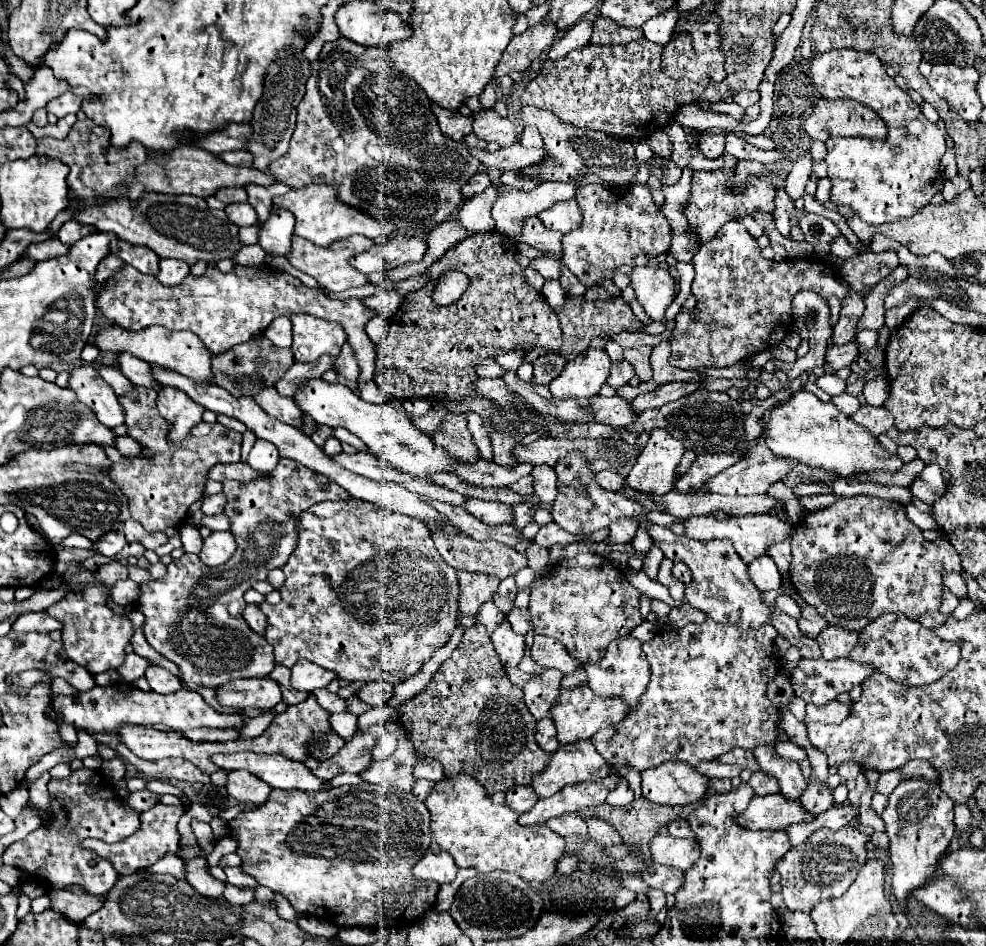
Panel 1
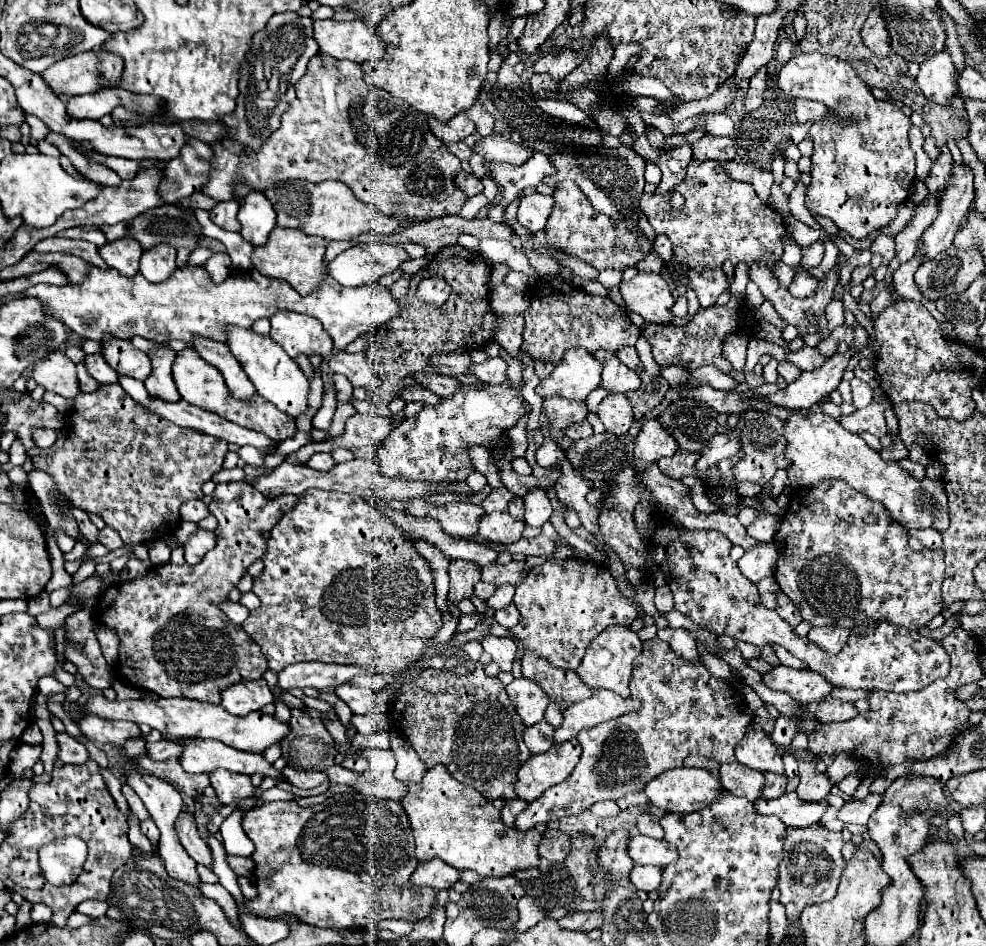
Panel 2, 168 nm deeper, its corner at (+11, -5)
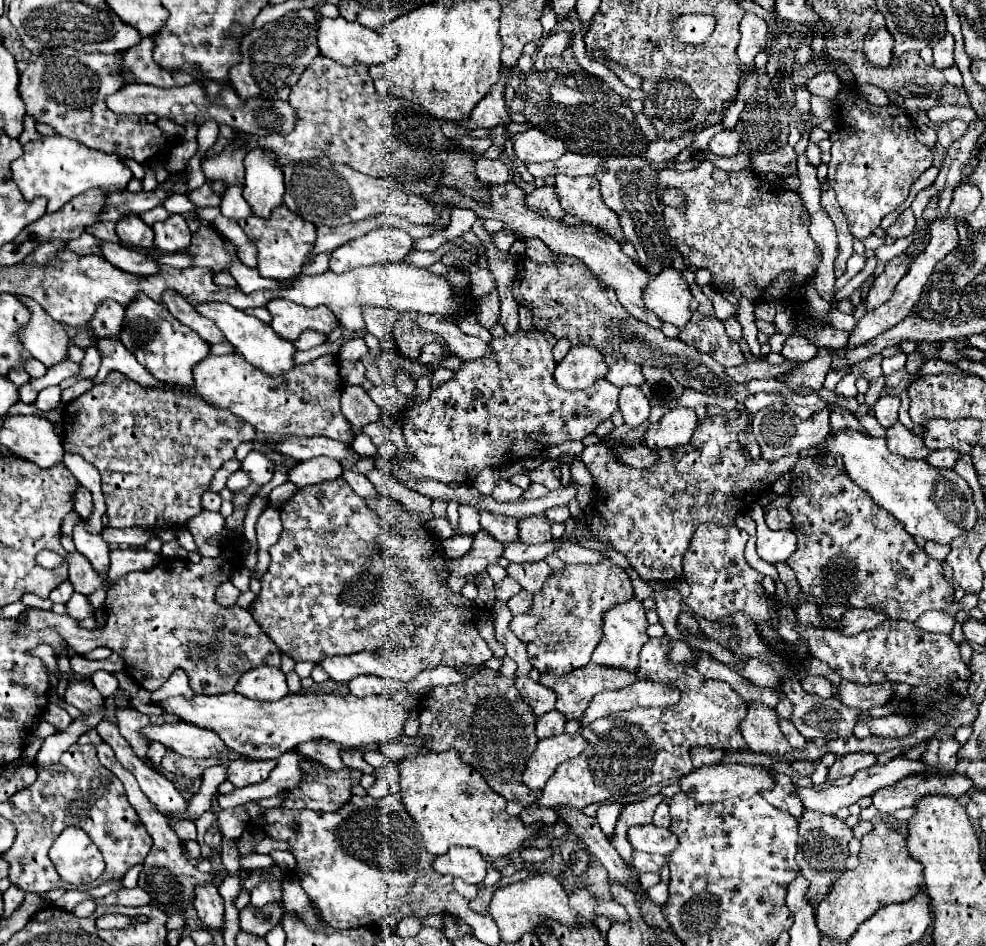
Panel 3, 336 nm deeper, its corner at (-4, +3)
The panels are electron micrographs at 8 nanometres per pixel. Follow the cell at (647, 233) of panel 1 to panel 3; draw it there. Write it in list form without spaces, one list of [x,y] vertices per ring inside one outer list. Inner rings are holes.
[[[556,176],[556,194],[564,212],[590,222],[594,228],[606,232],[616,242],[624,244],[626,238],[620,228],[618,216],[602,202],[600,186],[594,176]]]

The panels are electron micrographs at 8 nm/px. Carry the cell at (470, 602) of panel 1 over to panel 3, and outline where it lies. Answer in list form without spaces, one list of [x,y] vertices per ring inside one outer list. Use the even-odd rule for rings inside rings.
[[[480,530],[474,536],[472,548],[462,556],[452,560],[448,566],[448,572],[452,576],[478,576],[482,574],[490,564],[498,564],[498,558],[502,556],[502,544],[496,542],[490,534]]]

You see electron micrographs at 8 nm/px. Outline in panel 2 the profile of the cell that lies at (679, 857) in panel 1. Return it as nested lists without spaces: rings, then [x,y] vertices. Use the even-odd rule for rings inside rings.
[[[635,834],[629,844],[627,852],[635,864],[653,864],[653,866],[667,866],[669,862],[677,860],[677,848],[665,840],[653,840],[643,834]]]

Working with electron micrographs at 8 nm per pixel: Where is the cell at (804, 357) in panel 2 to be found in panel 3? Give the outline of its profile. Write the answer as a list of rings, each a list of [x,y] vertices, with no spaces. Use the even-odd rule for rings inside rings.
[[[790,336],[782,348],[782,354],[792,362],[808,362],[818,354],[818,348],[804,336]]]

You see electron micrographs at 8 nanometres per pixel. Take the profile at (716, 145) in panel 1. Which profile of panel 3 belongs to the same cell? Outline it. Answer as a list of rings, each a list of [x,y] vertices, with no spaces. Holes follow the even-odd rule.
[[[722,130],[710,140],[708,150],[718,156],[734,156],[734,154],[738,154],[738,146],[740,146],[738,132],[736,130]]]

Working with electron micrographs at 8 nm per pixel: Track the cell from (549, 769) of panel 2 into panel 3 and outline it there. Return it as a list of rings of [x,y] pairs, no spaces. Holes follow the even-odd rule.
[[[580,732],[560,734],[560,736],[540,740],[532,758],[526,764],[524,784],[532,790],[542,790],[548,778],[554,774],[554,770],[562,762],[580,756],[586,746],[588,746],[588,740]]]

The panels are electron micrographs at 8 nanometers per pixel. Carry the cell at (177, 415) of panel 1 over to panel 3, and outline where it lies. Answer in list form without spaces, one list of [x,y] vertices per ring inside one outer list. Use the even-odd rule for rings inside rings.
[[[140,298],[136,306],[126,308],[126,328],[120,336],[120,342],[138,358],[140,364],[144,364],[158,380],[174,382],[180,386],[192,386],[192,366],[206,358],[208,344],[202,342],[202,338],[178,322],[166,306],[160,306],[158,302],[152,302],[150,298]]]

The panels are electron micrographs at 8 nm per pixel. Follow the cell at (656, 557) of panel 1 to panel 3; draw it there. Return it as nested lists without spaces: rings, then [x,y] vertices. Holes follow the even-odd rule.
[[[672,408],[658,422],[650,424],[644,434],[644,444],[650,450],[684,446],[698,426],[698,416],[692,408]]]

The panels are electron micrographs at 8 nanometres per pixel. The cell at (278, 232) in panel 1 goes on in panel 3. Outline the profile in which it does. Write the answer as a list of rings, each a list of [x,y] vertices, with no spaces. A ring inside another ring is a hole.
[[[252,150],[244,158],[244,166],[246,166],[244,198],[256,216],[270,218],[272,212],[284,202],[282,168],[276,166],[274,156],[264,150]]]

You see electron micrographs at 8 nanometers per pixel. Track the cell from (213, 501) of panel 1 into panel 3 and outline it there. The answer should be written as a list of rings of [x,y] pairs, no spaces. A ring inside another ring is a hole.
[[[206,490],[206,492],[202,494],[202,508],[204,508],[204,510],[218,512],[218,510],[220,510],[220,504],[222,504],[220,494],[216,494],[216,492],[212,492],[212,490]]]

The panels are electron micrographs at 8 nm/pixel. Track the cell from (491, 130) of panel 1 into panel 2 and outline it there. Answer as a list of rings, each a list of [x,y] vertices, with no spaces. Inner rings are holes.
[[[489,134],[481,138],[473,146],[473,152],[481,154],[487,162],[507,162],[513,166],[521,166],[533,156],[531,148],[523,148],[503,134]]]

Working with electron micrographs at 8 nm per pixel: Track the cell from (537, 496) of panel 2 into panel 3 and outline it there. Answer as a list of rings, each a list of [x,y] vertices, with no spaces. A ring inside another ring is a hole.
[[[556,506],[556,508],[546,510],[546,518],[548,518],[550,522],[566,522],[566,520],[570,518],[568,506]]]

